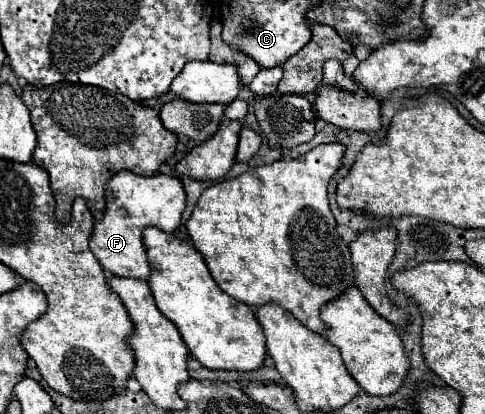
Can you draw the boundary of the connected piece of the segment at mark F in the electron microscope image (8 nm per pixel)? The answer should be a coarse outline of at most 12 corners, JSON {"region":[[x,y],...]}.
{"region":[[119,170],[89,238],[109,274],[145,280],[143,228],[175,232],[181,180]]}

